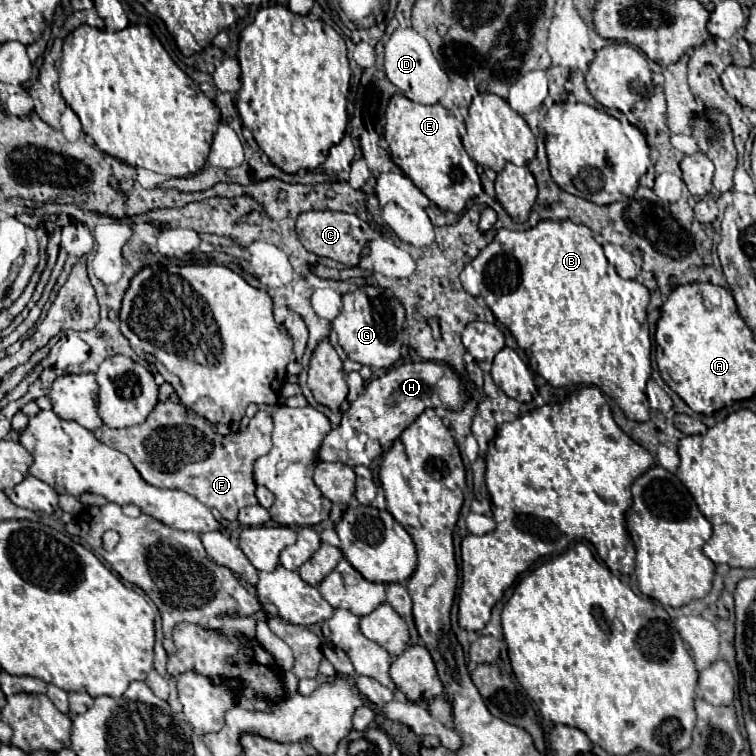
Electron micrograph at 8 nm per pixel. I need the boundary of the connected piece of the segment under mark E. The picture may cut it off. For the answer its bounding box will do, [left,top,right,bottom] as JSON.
[386,94,478,214]

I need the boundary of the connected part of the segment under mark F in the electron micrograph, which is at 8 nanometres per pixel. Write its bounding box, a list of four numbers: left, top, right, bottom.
[94,400,273,522]

